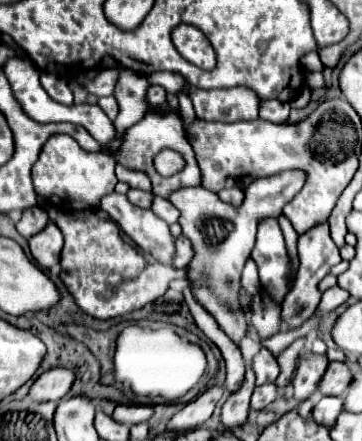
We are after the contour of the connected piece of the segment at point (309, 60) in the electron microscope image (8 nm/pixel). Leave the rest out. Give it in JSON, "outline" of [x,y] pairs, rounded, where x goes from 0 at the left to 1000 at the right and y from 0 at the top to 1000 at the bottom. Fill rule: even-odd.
{"outline":[[[870,116],[848,120],[848,125],[831,134],[831,147],[837,147],[837,152],[848,152],[854,161],[892,161],[892,143],[881,138],[881,129],[876,129],[876,120],[870,120]]]}

